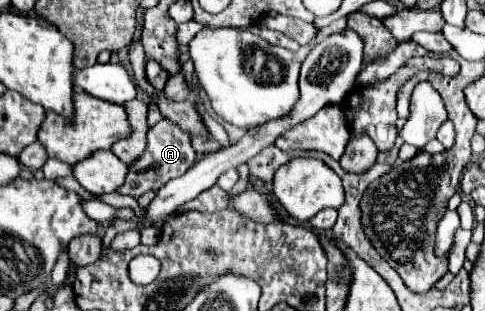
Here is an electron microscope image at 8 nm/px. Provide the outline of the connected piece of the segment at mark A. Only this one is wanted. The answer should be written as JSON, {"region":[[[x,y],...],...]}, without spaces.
{"region":[[[169,119],[159,121],[155,127],[149,129],[147,133],[147,147],[145,151],[129,165],[127,169],[127,177],[125,183],[117,189],[117,193],[121,195],[131,195],[131,197],[139,197],[147,191],[157,191],[159,187],[163,187],[163,183],[167,183],[169,179],[175,179],[179,175],[183,175],[191,165],[195,163],[195,151],[191,147],[191,139],[185,131],[181,131],[175,123],[171,123]]]}

